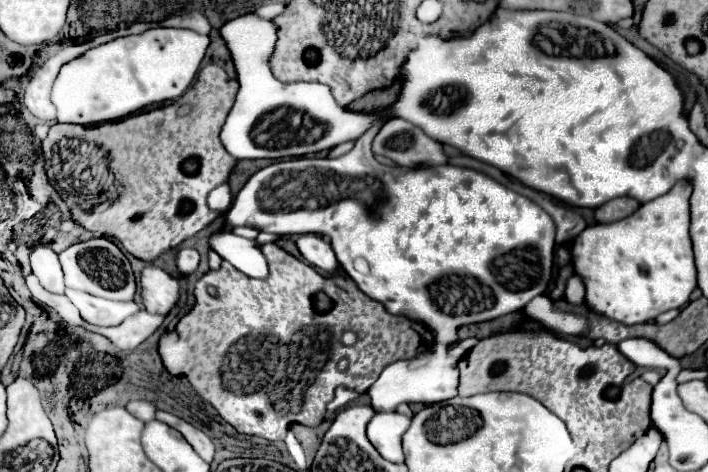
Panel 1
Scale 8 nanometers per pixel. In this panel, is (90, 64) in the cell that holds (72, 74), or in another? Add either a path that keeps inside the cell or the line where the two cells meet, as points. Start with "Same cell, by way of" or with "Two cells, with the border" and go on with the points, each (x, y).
Same cell, by way of (81, 73)

